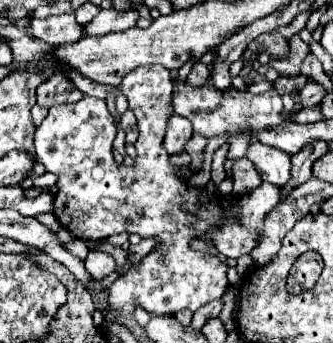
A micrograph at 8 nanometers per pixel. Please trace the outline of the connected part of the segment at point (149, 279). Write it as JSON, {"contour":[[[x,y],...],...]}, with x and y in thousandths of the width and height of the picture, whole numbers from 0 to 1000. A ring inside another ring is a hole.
{"contour":[[[429,190],[369,224],[357,259],[381,283],[387,318],[411,341],[417,405],[411,464],[399,487],[357,487],[339,464],[339,411],[351,364],[315,294],[249,283],[231,300],[165,306],[105,382],[105,440],[117,475],[171,510],[171,569],[159,621],[177,650],[231,697],[297,703],[345,679],[417,679],[465,691],[477,708],[423,767],[396,776],[336,825],[315,924],[393,918],[405,889],[423,889],[447,918],[526,918],[538,901],[592,907],[658,872],[658,843],[682,843],[682,773],[640,743],[592,738],[568,720],[574,697],[640,697],[646,720],[676,749],[724,749],[772,714],[772,673],[790,633],[838,586],[838,545],[784,534],[748,569],[706,586],[724,621],[730,662],[682,662],[694,633],[664,609],[658,586],[622,551],[568,545],[532,516],[538,487],[514,481],[489,434],[502,353],[520,329],[514,265],[520,236],[489,190]],[[495,207],[495,219],[483,213]],[[634,668],[658,673],[634,673]]]}

